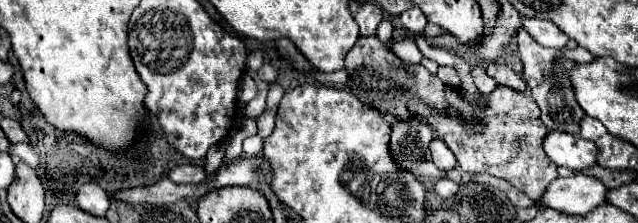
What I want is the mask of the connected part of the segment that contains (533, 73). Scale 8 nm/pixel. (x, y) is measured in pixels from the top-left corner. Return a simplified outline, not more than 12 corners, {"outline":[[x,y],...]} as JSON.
{"outline":[[524,29],[522,79],[550,131],[578,135],[584,111],[568,71],[574,61]]}

